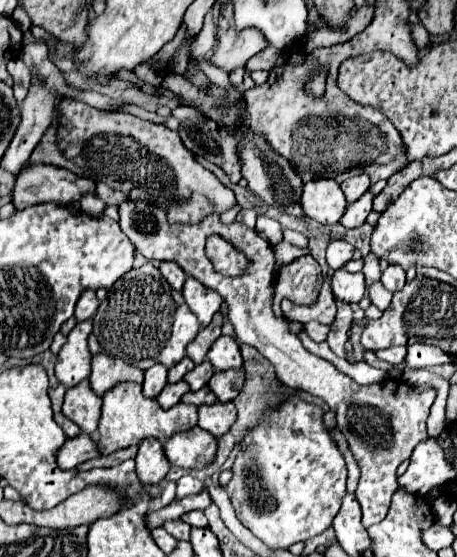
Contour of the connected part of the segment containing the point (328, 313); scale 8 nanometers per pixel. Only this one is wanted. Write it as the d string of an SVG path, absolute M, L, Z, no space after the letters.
M323 282L319 300L313 302L311 306L299 306L299 304L293 304L291 300L283 300L283 314L291 320L301 320L303 324L311 320L317 320L321 324L333 324L335 312L337 308L335 308L335 298L331 294L329 282Z

